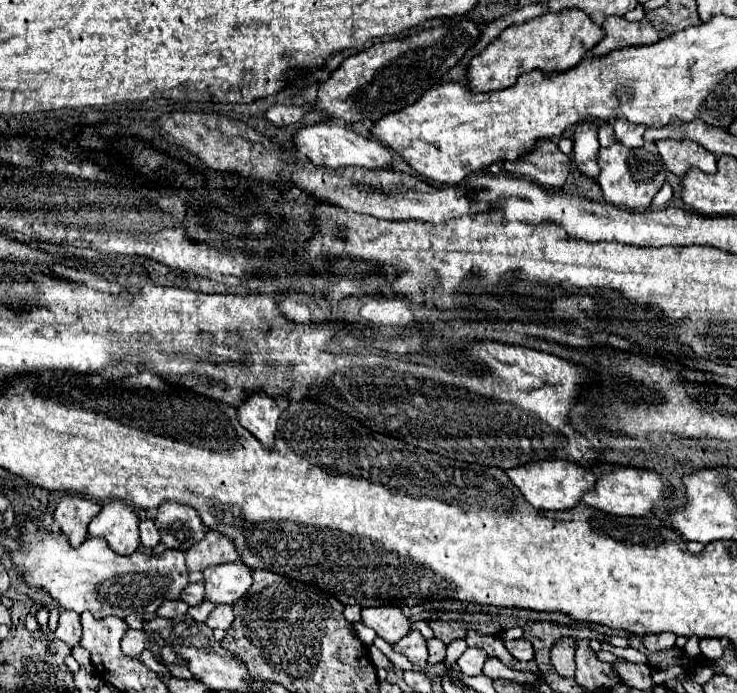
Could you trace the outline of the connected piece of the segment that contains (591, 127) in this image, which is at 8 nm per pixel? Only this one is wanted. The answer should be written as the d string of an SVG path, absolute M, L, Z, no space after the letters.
M581 123L573 135L573 151L575 151L573 159L579 167L579 171L589 175L591 179L597 179L597 175L599 175L597 131L599 131L599 127L595 123Z

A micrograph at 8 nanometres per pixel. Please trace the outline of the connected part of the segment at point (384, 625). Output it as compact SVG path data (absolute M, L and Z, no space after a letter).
M395 605L363 609L361 621L391 645L403 639L411 631L411 621Z

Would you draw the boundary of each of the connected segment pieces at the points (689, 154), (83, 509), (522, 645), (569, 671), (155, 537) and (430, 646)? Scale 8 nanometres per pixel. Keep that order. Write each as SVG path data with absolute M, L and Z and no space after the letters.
M663 139L655 141L659 155L667 169L675 173L677 177L685 177L685 173L691 167L697 167L705 173L715 173L717 169L717 157L709 153L707 149L701 149L693 141L675 141L675 139Z
M65 495L55 509L55 521L59 523L59 529L69 537L69 543L79 547L87 539L87 525L99 511L101 505L93 501Z
M527 639L505 641L505 647L517 661L531 661L533 659L533 647L531 647L531 643Z
M563 637L551 647L551 663L559 675L575 675L575 641L571 637Z
M151 519L141 521L141 543L145 547L155 547L159 543L159 531Z
M427 639L427 651L429 651L429 657L427 657L429 665L441 663L445 659L445 643L439 639Z

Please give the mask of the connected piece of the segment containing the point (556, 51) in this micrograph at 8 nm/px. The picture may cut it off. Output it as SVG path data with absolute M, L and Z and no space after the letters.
M563 9L559 13L545 13L539 15L535 19L529 19L525 23L519 25L511 25L505 31L501 31L499 37L495 37L481 53L477 53L469 67L467 67L467 85L471 91L479 93L479 91L497 91L497 89L505 89L515 85L517 77L529 71L543 71L545 75L549 73L561 73L561 71L569 71L571 67L575 67L591 49L593 45L597 45L597 41L603 39L603 29L599 25L595 25L587 13L583 13L581 9Z

